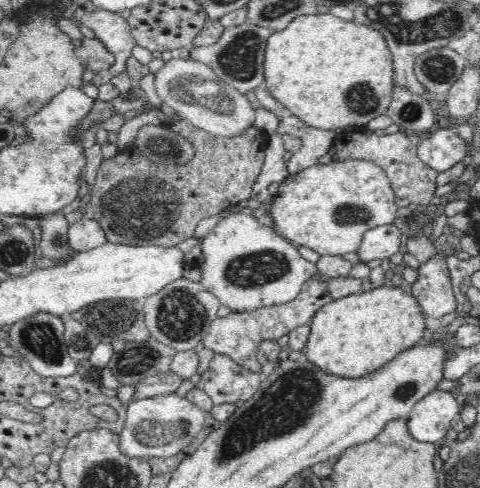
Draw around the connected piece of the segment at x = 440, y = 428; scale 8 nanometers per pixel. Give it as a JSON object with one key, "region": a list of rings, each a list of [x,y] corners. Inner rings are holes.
{"region":[[[436,389],[413,405],[407,421],[412,438],[435,444],[447,436],[459,417],[460,405],[452,393]]]}

